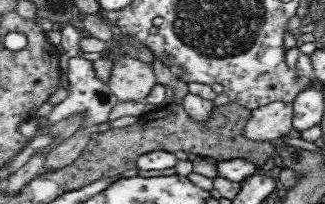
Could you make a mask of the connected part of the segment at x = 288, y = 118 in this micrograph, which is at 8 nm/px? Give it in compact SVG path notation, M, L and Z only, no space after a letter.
M274 101L250 110L250 119L242 127L242 136L250 142L276 143L293 131L293 103Z

